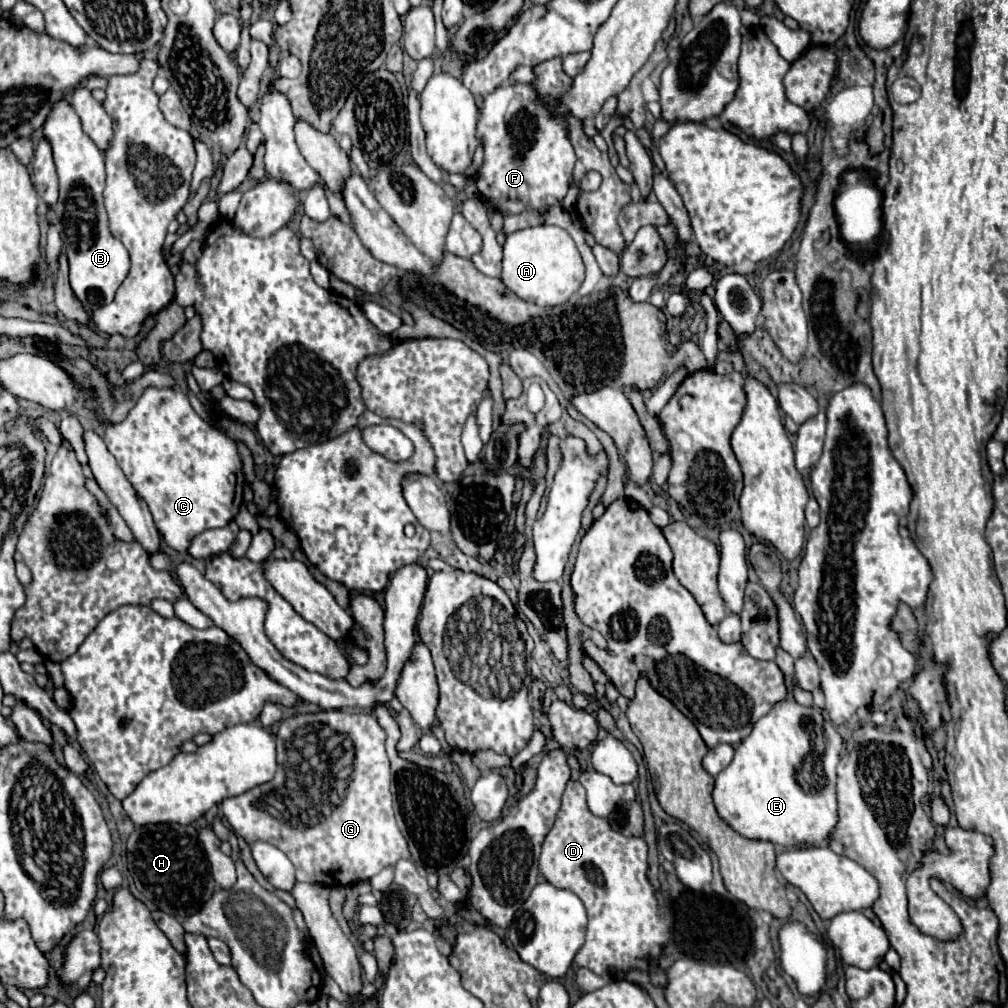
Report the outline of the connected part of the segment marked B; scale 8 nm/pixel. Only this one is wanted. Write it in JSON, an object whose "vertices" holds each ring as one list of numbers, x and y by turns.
{"vertices":[[67,98,53,104,43,124,43,138,47,138,53,148,53,160,59,174,59,200,53,210,61,216,61,238,65,240,69,258,71,288,83,308,91,314,113,300,129,272,129,254,125,246,113,238,107,226,107,212,101,196,105,188,103,152,95,148,95,142,83,132,81,120]]}

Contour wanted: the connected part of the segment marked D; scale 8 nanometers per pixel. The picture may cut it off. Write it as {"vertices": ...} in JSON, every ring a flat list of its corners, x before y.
{"vertices":[[577,780,567,782,557,820,543,842,539,870,545,876,545,880,551,882,553,886,575,892,587,908,587,916,589,916,587,938,575,956,575,964,579,968,589,968,595,974,605,974,611,968,623,972,629,968,645,970,645,958,647,964,649,964,649,954,651,958,657,958,659,954,657,950,663,948,667,942,669,920,657,914,657,898,651,882,647,880,647,844,643,838,623,836,615,832,607,824,607,818,599,818,591,814,591,810,585,804,585,788]]}

